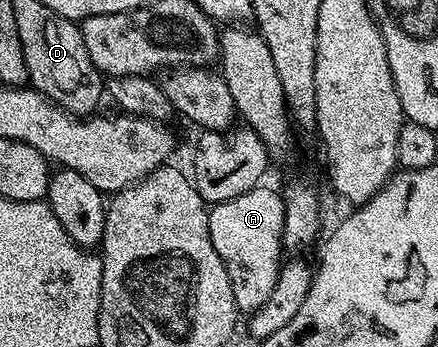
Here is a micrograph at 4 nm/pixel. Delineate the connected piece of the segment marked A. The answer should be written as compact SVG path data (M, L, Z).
M260 186L229 202L214 205L207 217L213 250L217 250L217 254L221 254L221 262L225 262L235 304L240 313L258 312L269 294L273 294L273 286L277 286L279 269L285 259L285 206L282 195L276 189L274 192L271 188Z

